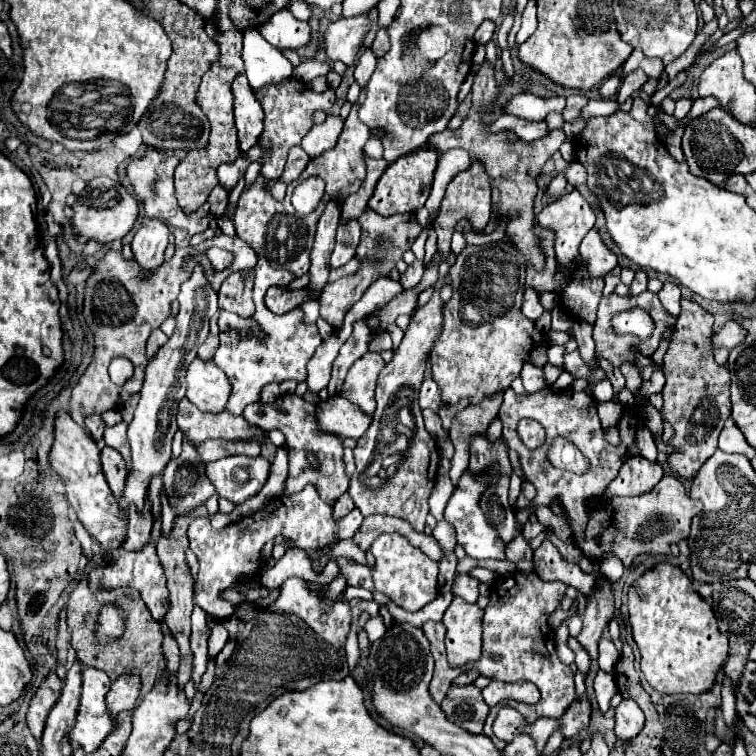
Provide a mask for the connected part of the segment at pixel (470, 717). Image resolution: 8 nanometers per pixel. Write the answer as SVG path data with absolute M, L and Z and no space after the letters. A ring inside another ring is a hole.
M475 685L451 687L441 701L441 709L447 719L469 733L481 733L489 707L481 697L481 689Z

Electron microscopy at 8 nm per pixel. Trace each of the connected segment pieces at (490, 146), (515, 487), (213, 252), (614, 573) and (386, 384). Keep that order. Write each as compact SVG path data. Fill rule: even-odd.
M469 113L465 117L465 123L457 129L451 131L445 129L441 133L435 133L429 143L435 145L441 153L455 149L455 147L463 147L465 151L471 153L471 157L479 159L483 163L485 173L491 179L491 195L493 195L493 217L499 217L501 221L509 221L507 227L507 235L513 239L513 243L517 245L517 249L523 253L525 259L531 259L531 263L535 263L535 267L543 267L543 255L541 251L537 251L537 235L533 233L535 227L535 215L533 215L533 199L537 195L537 175L543 167L543 163L555 153L559 151L561 143L565 141L565 133L561 129L551 131L545 139L539 139L535 143L521 143L511 141L509 137L505 137L505 131L497 131L491 133L489 127L485 125L481 113ZM531 149L531 155L527 155L527 151Z
M511 473L511 483L509 483L509 505L511 505L511 509L513 509L513 513L517 513L517 497L519 497L519 493L521 493L521 479L515 475L515 473Z
M217 247L209 249L209 251L207 251L207 257L211 259L211 265L213 265L215 269L223 269L223 267L227 267L227 263L231 263L231 255L229 255L229 253L219 253Z
M605 559L601 563L601 571L607 575L611 583L617 583L623 575L623 563L619 563L619 559Z
M439 279L433 297L417 307L405 329L401 345L393 351L393 359L383 367L377 379L377 409L369 431L357 441L355 473L351 477L349 495L364 517L375 514L395 515L409 521L417 531L423 531L429 513L429 493L433 489L439 449L437 441L427 433L419 413L419 387L425 375L427 357L431 355L443 327L443 301L439 297L447 279Z

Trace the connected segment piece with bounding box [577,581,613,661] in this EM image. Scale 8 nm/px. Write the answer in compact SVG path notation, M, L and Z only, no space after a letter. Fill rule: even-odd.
M603 581L599 589L587 599L587 609L583 615L583 629L577 635L577 641L589 653L591 661L597 659L597 645L601 639L603 627L611 621L611 617L613 617L611 583Z

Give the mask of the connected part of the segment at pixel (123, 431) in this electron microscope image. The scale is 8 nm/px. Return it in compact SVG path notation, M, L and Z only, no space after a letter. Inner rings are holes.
M117 423L117 425L113 425L113 427L107 427L105 429L105 443L109 445L109 447L113 447L113 449L117 449L121 455L123 455L123 459L125 459L125 463L127 463L127 469L131 471L131 449L129 449L129 443L127 443L127 423Z

